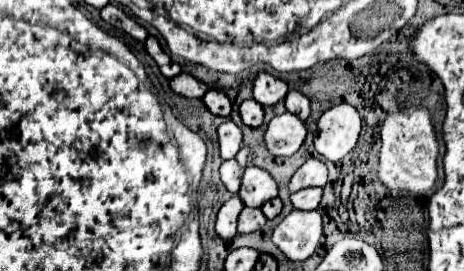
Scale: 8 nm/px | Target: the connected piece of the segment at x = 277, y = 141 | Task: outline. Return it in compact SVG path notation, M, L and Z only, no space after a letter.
M292 113L276 115L264 133L264 145L274 157L290 157L294 155L306 139L306 125Z

